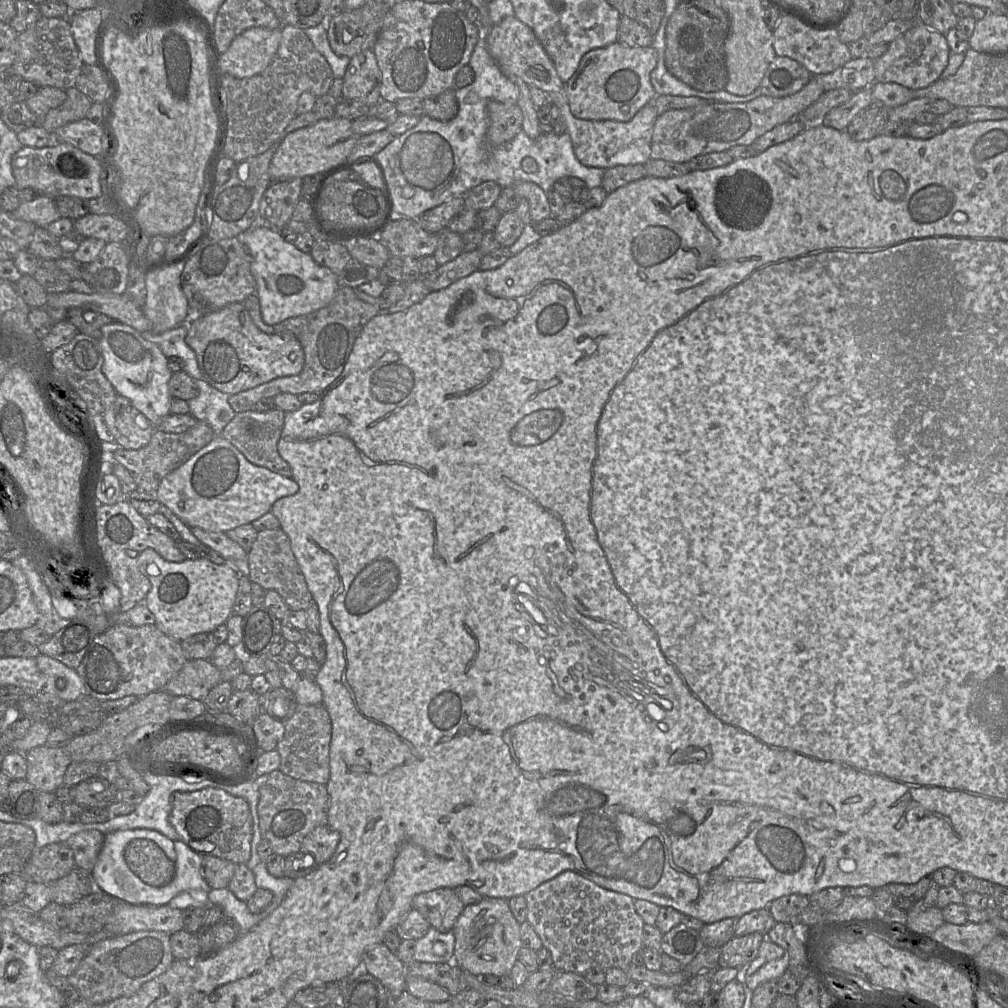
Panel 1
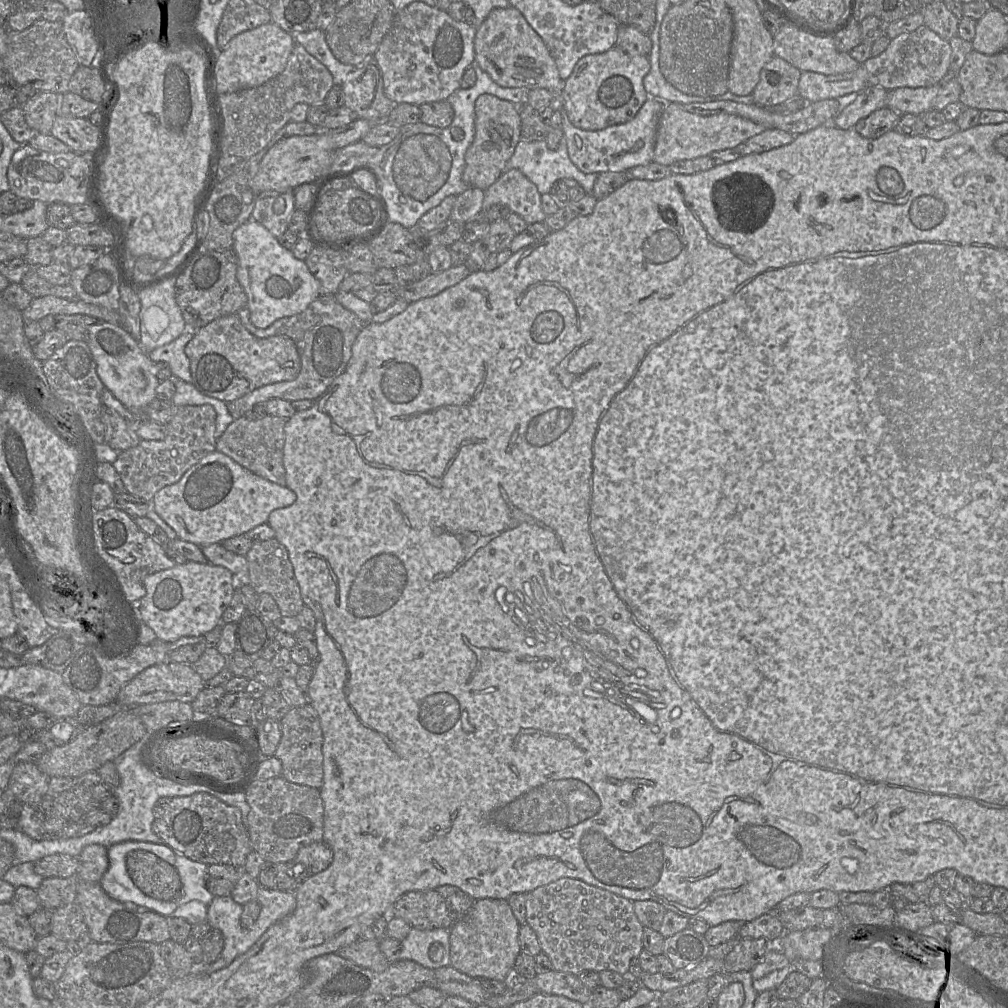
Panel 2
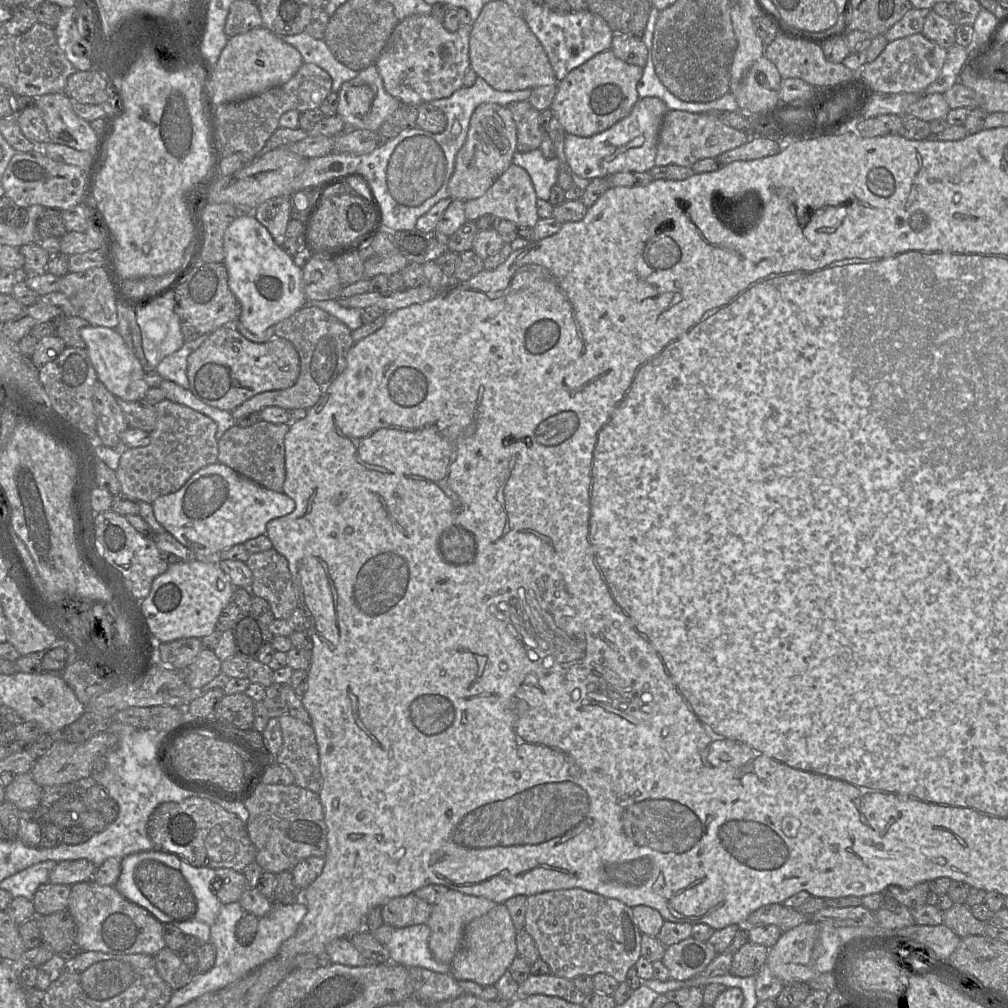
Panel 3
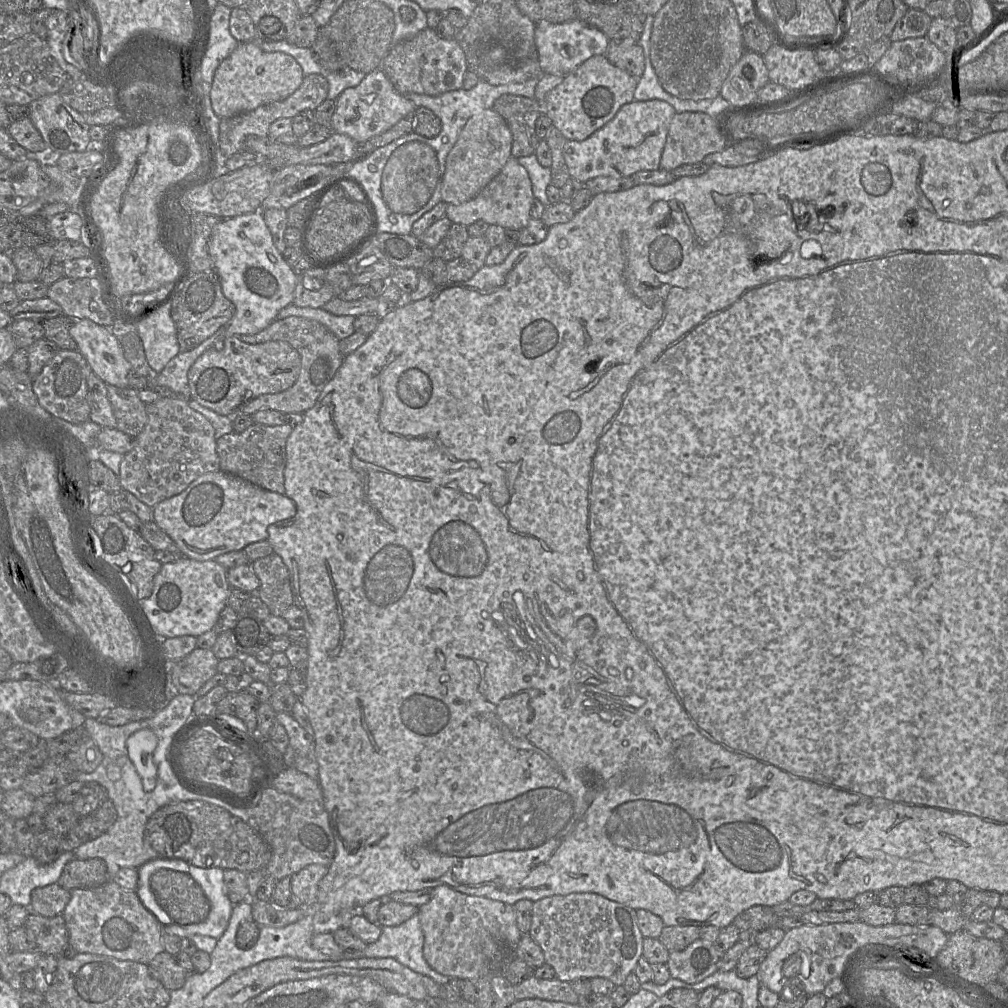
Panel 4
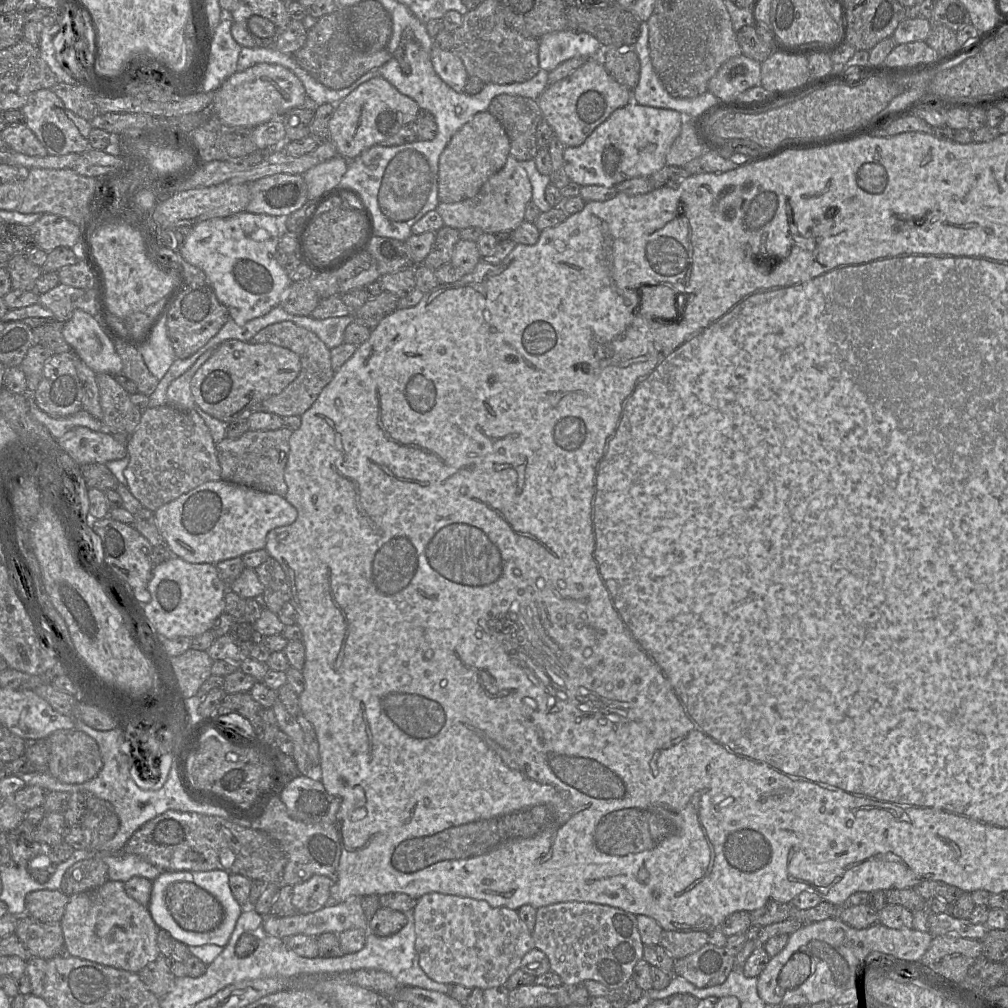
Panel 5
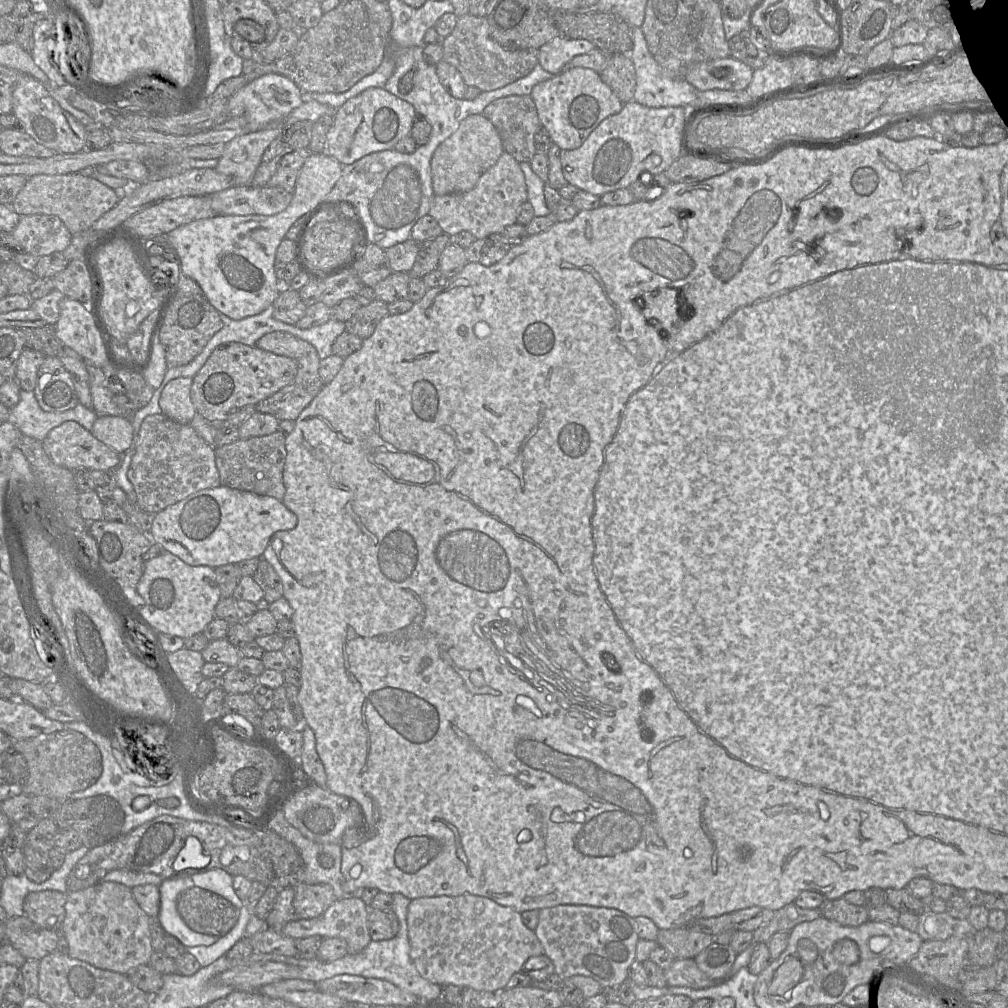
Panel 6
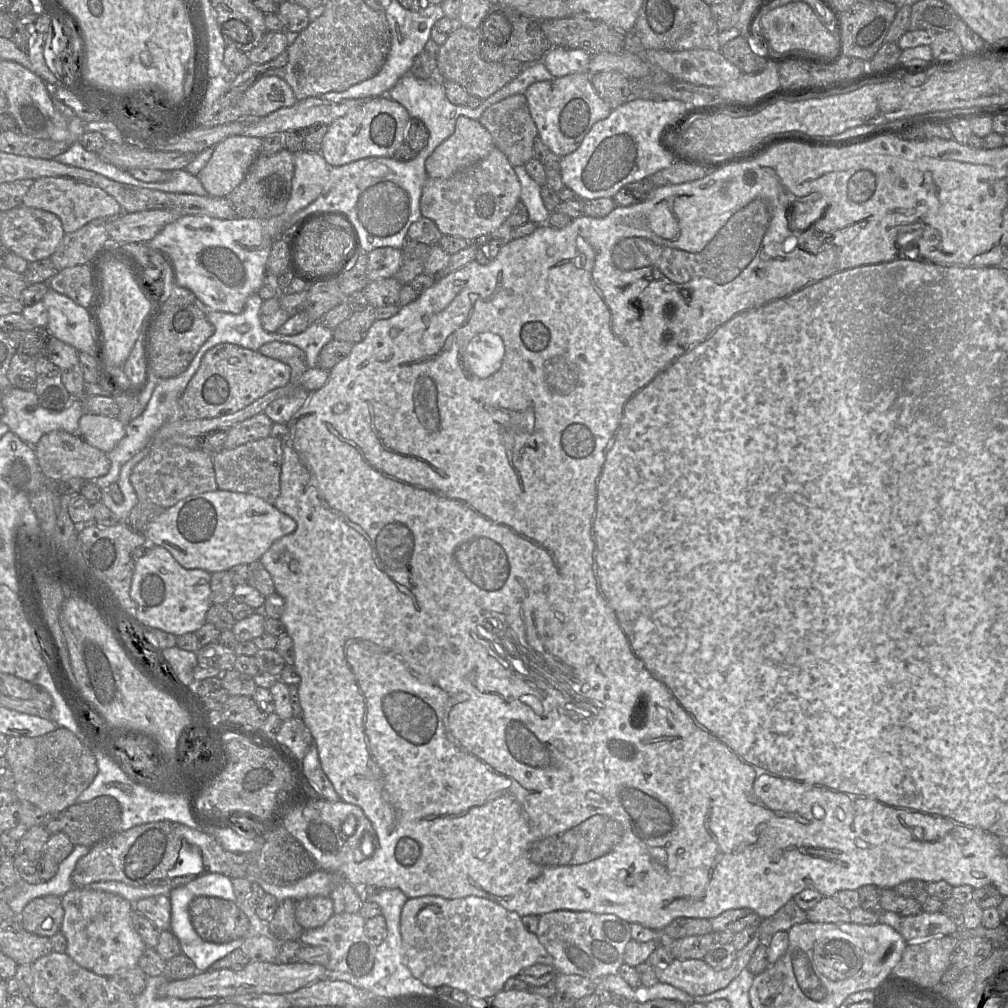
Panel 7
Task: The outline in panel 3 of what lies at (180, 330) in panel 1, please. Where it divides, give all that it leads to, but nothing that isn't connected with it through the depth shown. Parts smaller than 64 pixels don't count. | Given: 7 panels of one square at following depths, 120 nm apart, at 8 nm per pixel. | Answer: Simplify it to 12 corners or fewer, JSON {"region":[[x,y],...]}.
{"region":[[206,340],[184,342],[155,368],[161,378],[189,389],[187,358]]}

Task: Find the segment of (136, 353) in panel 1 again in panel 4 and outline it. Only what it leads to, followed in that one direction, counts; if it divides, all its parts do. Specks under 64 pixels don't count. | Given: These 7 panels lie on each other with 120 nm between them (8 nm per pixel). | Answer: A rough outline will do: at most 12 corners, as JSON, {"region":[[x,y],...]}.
{"region":[[84,318],[69,333],[98,378],[129,387],[131,365],[109,327]]}

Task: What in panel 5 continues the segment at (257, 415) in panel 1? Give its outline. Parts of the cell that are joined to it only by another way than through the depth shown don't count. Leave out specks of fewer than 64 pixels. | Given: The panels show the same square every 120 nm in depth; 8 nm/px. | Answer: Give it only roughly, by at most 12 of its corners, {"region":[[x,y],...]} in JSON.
{"region":[[292,433],[216,444],[221,479],[284,497]]}

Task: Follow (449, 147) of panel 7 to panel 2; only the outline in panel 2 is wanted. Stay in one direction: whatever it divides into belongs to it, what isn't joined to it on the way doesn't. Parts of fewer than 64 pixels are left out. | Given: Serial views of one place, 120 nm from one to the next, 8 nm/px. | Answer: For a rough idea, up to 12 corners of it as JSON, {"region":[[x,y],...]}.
{"region":[[475,102],[463,181],[488,189],[521,140],[518,106]]}

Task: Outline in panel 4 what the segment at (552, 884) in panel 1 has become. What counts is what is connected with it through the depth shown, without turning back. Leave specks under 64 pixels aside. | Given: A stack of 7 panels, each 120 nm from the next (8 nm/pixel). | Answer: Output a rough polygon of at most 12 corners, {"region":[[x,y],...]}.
{"region":[[596,893],[535,901],[529,935],[556,978],[622,986],[636,910]]}

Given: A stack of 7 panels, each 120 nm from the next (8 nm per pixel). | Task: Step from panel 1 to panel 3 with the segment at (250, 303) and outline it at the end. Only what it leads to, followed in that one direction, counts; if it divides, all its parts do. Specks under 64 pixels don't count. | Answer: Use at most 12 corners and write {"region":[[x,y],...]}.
{"region":[[303,306],[260,335],[284,338],[300,372],[231,411],[236,421],[269,406],[309,409],[343,371],[355,343],[344,323]]}

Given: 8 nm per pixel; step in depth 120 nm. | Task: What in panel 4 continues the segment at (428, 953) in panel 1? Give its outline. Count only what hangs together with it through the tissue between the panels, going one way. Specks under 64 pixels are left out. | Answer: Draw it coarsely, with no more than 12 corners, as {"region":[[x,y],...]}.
{"region":[[416,914],[382,926],[379,939],[342,959],[394,958],[445,985],[451,980],[423,956],[424,934]]}

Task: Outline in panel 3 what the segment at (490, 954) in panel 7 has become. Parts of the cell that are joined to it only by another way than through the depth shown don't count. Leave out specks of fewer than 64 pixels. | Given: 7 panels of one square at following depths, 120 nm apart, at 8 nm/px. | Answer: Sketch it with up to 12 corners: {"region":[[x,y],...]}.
{"region":[[454,889],[427,922],[435,960],[451,964],[466,926],[497,903]]}

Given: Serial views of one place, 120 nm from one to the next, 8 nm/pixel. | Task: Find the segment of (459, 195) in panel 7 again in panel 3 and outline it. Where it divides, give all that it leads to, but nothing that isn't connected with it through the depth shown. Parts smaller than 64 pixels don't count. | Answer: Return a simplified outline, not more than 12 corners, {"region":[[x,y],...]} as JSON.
{"region":[[511,164],[484,195],[466,221],[493,215],[517,228],[539,220],[529,174]]}

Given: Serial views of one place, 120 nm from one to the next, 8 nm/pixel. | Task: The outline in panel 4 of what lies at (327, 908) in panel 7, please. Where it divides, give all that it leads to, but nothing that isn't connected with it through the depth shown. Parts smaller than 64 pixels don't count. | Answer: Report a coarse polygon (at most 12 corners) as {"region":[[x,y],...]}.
{"region":[[310,864],[290,876],[299,906],[316,906],[327,866]]}

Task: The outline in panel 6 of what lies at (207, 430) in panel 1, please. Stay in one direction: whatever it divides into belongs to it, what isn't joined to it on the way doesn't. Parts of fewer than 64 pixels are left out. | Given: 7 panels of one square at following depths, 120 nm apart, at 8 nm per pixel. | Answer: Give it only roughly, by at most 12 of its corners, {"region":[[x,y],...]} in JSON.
{"region":[[163,413],[134,434],[127,472],[157,514],[220,486],[214,449]]}

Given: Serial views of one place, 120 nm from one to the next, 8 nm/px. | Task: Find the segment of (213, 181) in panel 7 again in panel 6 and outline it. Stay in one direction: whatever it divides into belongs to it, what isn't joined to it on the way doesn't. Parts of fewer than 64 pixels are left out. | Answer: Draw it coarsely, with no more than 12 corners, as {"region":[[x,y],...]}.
{"region":[[279,128],[234,137],[215,170],[249,185]]}

